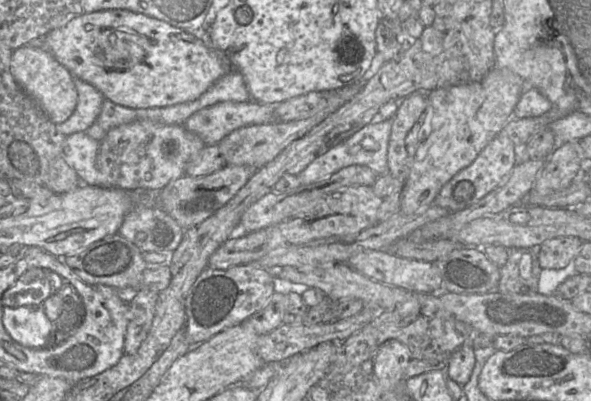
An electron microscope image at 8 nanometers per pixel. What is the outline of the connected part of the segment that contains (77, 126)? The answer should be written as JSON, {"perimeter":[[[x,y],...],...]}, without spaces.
{"perimeter":[[[74,77],[78,94],[76,108],[64,122],[56,124],[57,130],[65,136],[84,132],[97,119],[105,97],[94,86]]]}

